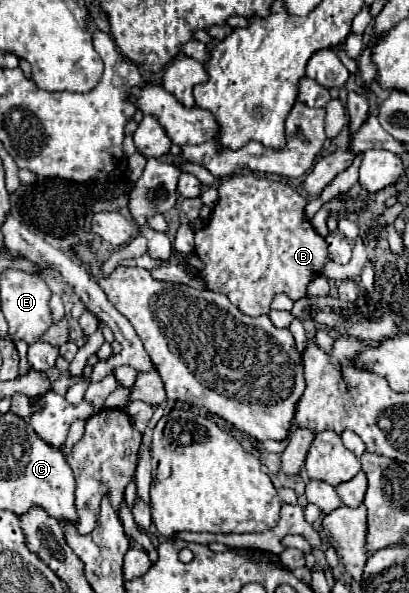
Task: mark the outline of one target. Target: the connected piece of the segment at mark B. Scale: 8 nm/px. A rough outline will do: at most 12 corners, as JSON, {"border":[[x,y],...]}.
{"border":[[222,179],[194,233],[208,289],[244,315],[328,261],[290,185]]}

